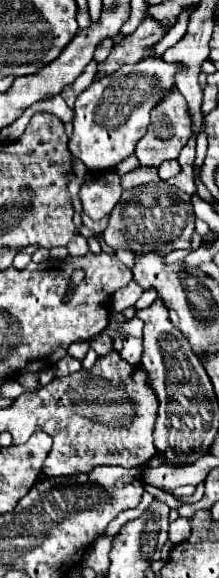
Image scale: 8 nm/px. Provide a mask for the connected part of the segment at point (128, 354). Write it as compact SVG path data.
M129 337L123 341L123 348L120 354L127 362L137 366L140 365L142 352L142 338Z

